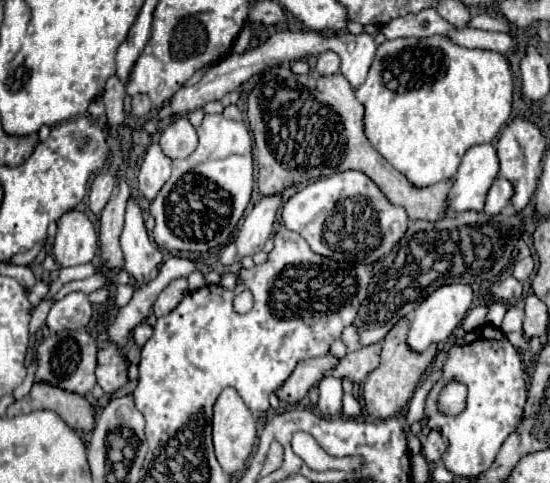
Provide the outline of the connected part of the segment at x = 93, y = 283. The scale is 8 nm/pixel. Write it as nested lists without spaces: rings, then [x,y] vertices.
[[[96,273],[91,277],[88,277],[83,280],[75,280],[66,283],[60,291],[58,291],[54,296],[54,300],[58,301],[65,297],[68,293],[73,291],[83,291],[86,294],[90,294],[92,291],[95,291],[105,284],[105,278],[101,273]]]

